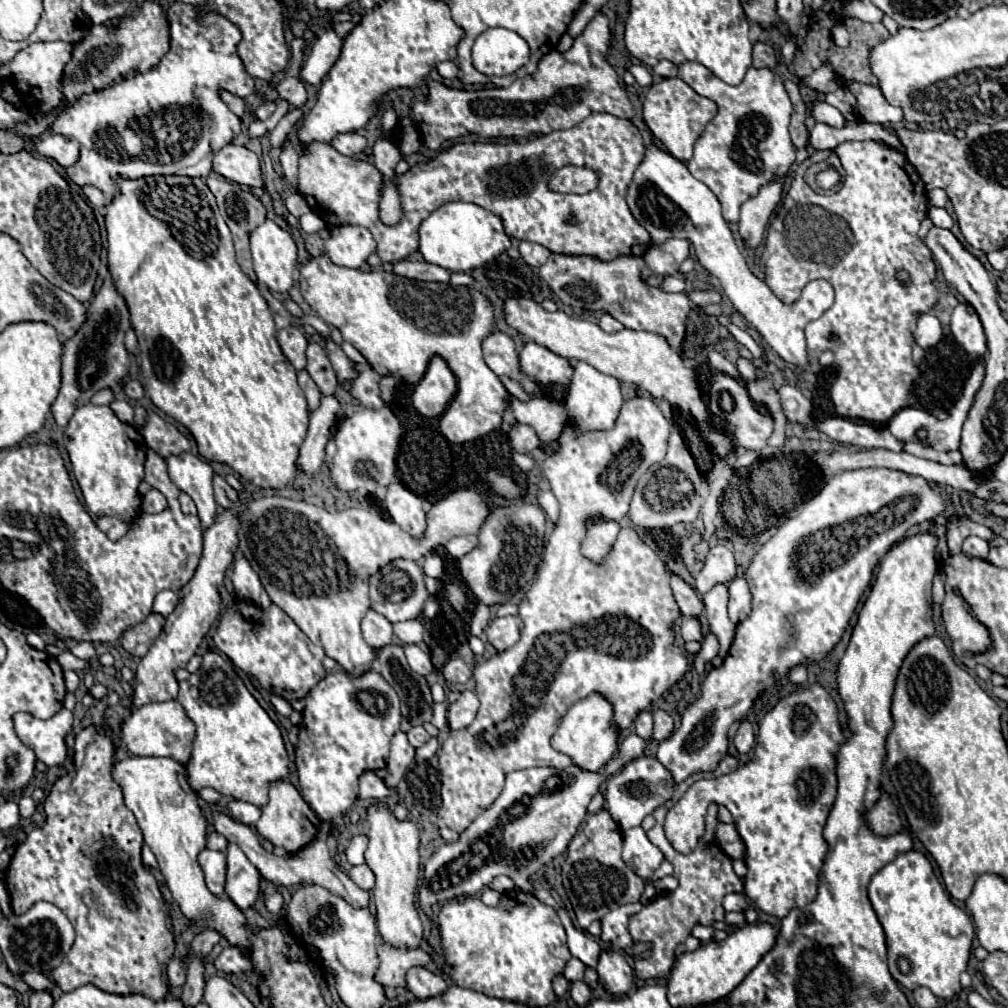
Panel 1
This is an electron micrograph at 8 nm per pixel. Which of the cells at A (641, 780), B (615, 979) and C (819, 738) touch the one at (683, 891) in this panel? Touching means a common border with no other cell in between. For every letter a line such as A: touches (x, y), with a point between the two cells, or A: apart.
A: touches (666, 800)
B: touches (632, 967)
C: touches (705, 815)

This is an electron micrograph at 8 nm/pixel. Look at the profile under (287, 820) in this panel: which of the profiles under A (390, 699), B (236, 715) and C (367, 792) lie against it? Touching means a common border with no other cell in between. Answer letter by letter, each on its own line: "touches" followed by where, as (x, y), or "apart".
A: touches (310, 806)
B: touches (268, 789)
C: apart

